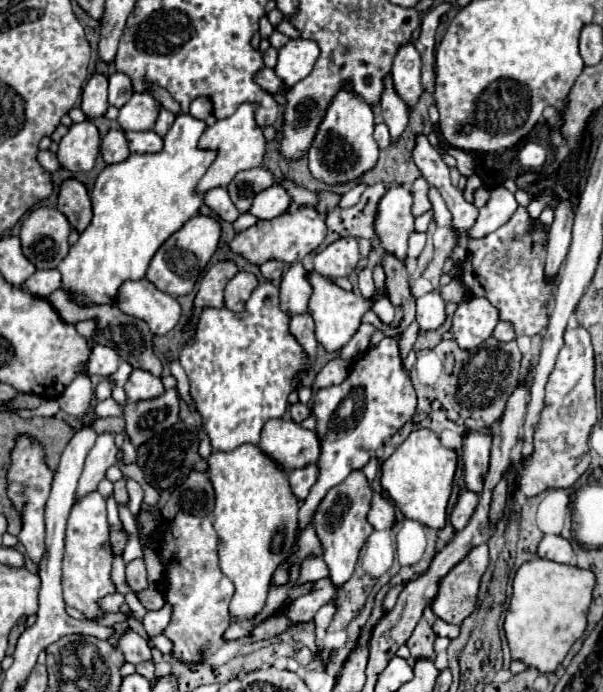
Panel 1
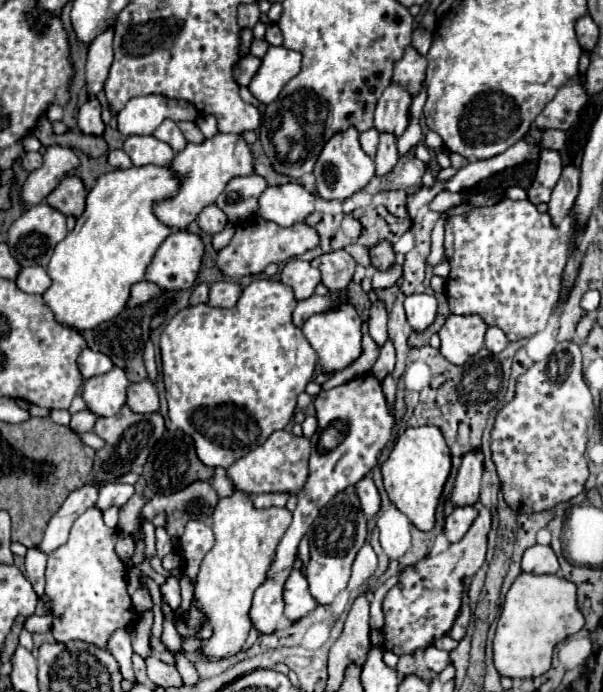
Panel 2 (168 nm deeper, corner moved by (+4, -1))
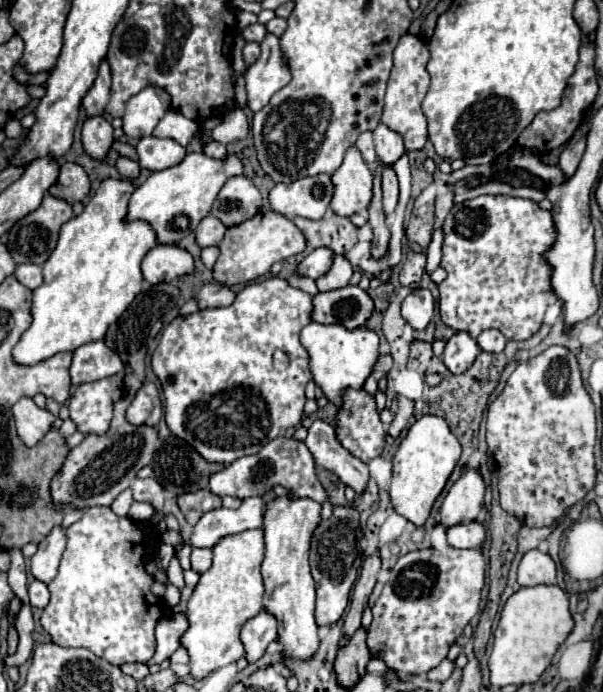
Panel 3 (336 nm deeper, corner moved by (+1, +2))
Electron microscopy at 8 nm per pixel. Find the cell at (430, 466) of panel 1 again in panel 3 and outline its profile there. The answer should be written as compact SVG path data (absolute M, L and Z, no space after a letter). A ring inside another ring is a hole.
M423 416L419 418L401 440L395 456L393 456L393 480L391 480L391 504L409 522L415 526L423 526L429 518L433 502L445 488L447 478L451 476L457 460L461 456L461 444L451 434L447 422L439 416Z

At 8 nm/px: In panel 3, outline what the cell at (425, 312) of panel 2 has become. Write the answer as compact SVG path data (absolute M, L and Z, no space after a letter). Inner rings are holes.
M415 288L401 306L403 318L415 328L415 330L425 330L425 326L431 322L435 312L435 298L429 290Z

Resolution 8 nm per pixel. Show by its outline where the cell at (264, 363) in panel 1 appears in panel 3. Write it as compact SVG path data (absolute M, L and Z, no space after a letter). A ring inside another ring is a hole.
M277 276L247 284L231 306L205 308L189 316L177 316L163 330L159 346L153 352L153 372L163 386L165 420L169 430L191 444L205 460L231 464L241 456L257 454L287 428L295 428L303 418L303 404L307 400L305 386L313 378L309 370L309 354L299 342L299 332L307 322L311 322L311 296Z

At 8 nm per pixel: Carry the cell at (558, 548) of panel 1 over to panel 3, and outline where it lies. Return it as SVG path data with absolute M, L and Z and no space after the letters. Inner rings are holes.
M529 550L517 570L519 586L535 586L535 584L555 584L557 564L553 558L541 550Z

